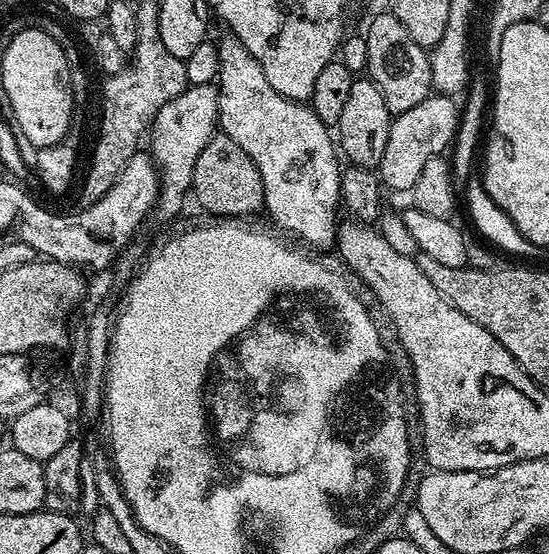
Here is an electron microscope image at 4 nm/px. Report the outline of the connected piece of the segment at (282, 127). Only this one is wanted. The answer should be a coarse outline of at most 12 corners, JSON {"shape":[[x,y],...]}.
{"shape":[[217,45],[220,132],[259,167],[264,212],[309,245],[337,240],[330,126]]}

